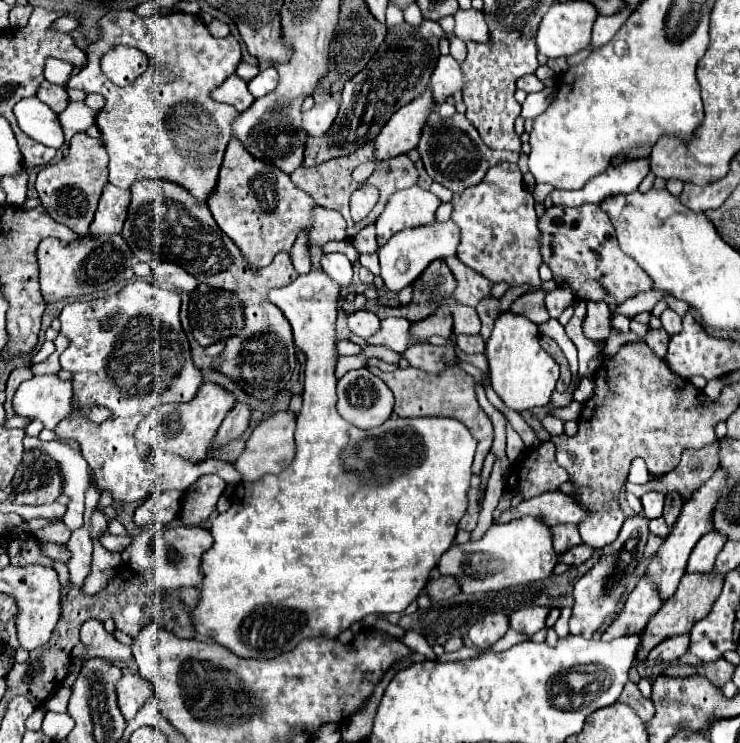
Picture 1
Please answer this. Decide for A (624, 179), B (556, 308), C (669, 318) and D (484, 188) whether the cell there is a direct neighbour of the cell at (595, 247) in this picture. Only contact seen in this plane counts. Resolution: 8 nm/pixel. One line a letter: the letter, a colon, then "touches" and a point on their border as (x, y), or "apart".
A: touches (576, 206)
B: touches (569, 288)
C: apart
D: touches (538, 240)

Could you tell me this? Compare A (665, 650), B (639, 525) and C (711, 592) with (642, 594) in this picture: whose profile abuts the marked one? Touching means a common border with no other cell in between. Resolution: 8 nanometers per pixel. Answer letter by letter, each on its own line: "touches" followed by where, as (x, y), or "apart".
A: apart
B: touches (612, 617)
C: touches (649, 619)

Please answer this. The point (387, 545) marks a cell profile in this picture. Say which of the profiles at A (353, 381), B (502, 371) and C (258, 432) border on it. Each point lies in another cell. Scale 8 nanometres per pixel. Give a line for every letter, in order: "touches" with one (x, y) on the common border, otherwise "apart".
A: touches (347, 420)
B: apart
C: touches (287, 465)

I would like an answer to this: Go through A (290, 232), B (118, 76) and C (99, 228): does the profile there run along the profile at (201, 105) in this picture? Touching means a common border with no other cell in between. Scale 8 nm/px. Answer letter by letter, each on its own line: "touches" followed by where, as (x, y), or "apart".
A: touches (218, 171)
B: touches (132, 80)
C: touches (118, 187)

